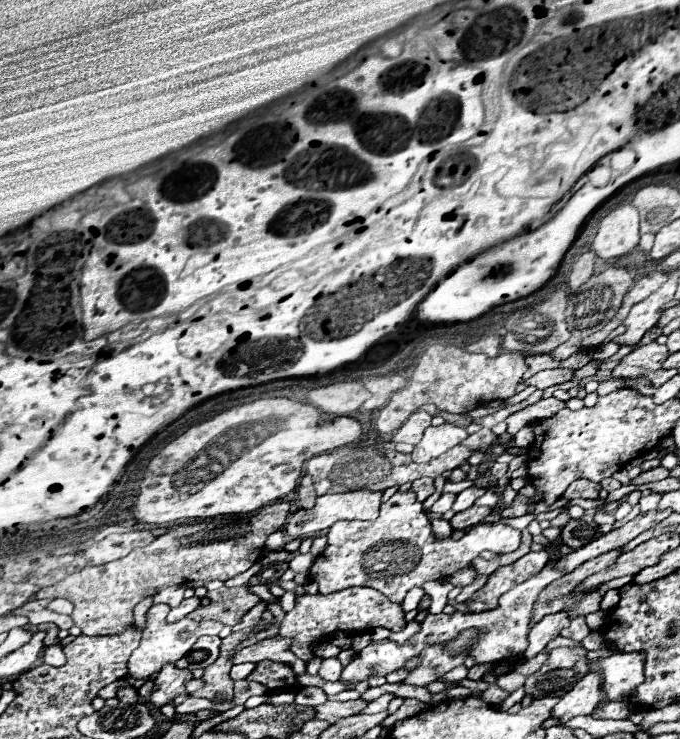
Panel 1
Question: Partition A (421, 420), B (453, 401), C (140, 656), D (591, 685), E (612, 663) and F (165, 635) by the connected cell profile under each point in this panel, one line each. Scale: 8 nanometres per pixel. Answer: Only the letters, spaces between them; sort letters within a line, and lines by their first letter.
A
B
C F
D
E

